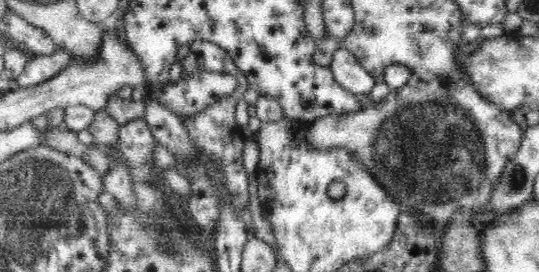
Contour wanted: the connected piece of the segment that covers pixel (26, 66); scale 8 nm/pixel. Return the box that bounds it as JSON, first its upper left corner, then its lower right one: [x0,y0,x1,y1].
[16,47,71,88]

